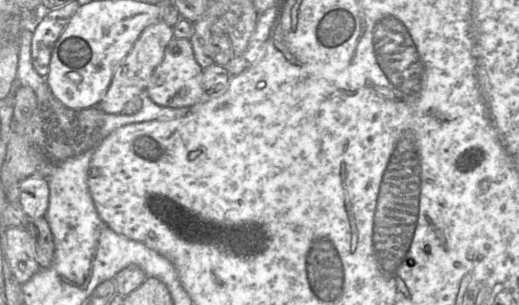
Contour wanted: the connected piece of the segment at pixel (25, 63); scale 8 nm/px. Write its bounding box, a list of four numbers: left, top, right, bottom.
[17,29,54,103]

